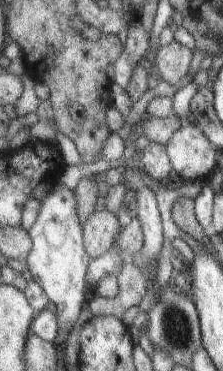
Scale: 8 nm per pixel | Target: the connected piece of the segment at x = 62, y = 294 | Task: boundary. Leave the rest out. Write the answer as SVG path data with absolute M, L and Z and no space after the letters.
M58 187L49 193L46 199L42 215L34 229L31 229L35 248L27 262L30 264L34 281L46 289L57 306L61 328L56 343L60 347L59 353L66 355L68 353L66 345L70 341L70 335L88 303L88 291L90 291L90 285L92 286L90 270L96 257L87 250L85 225L80 221L79 199L76 191Z

